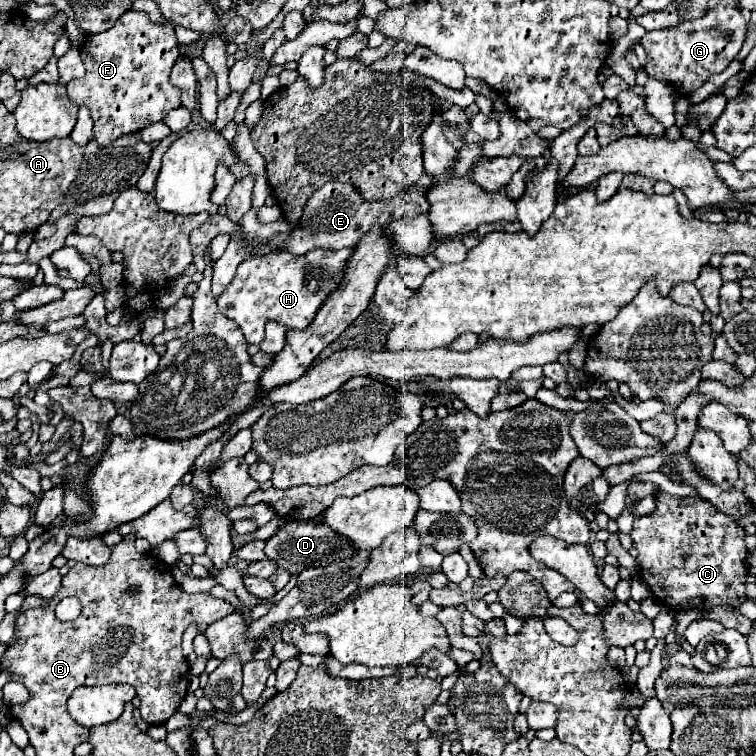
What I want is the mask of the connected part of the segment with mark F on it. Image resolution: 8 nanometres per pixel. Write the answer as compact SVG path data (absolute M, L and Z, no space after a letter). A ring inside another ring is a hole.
M125 12L115 22L113 28L85 38L81 46L81 58L87 72L81 80L73 80L67 84L67 96L71 98L73 104L85 106L91 110L91 118L95 122L93 138L99 144L99 148L109 146L111 142L115 142L117 138L125 134L135 134L143 130L147 124L161 122L169 110L179 108L181 92L169 82L169 72L179 56L181 52L179 52L173 26L157 26L149 22L147 14L143 12Z

